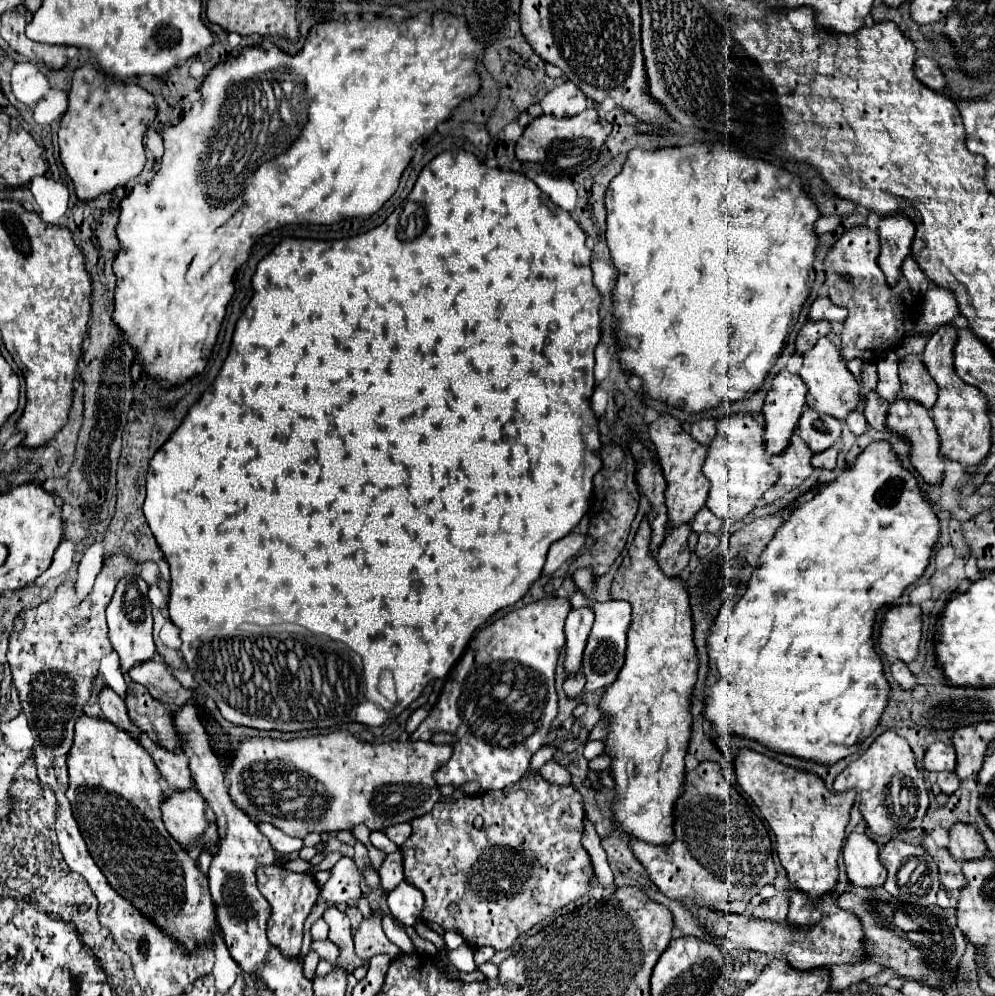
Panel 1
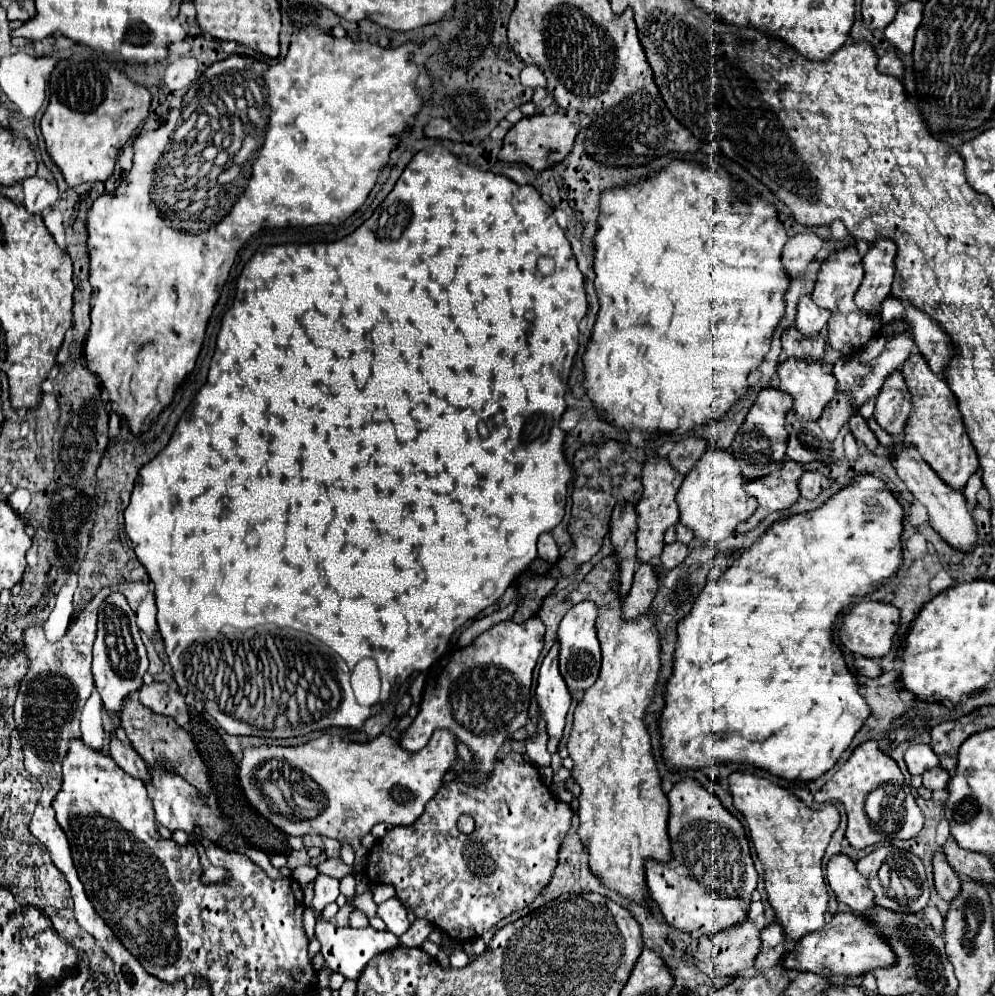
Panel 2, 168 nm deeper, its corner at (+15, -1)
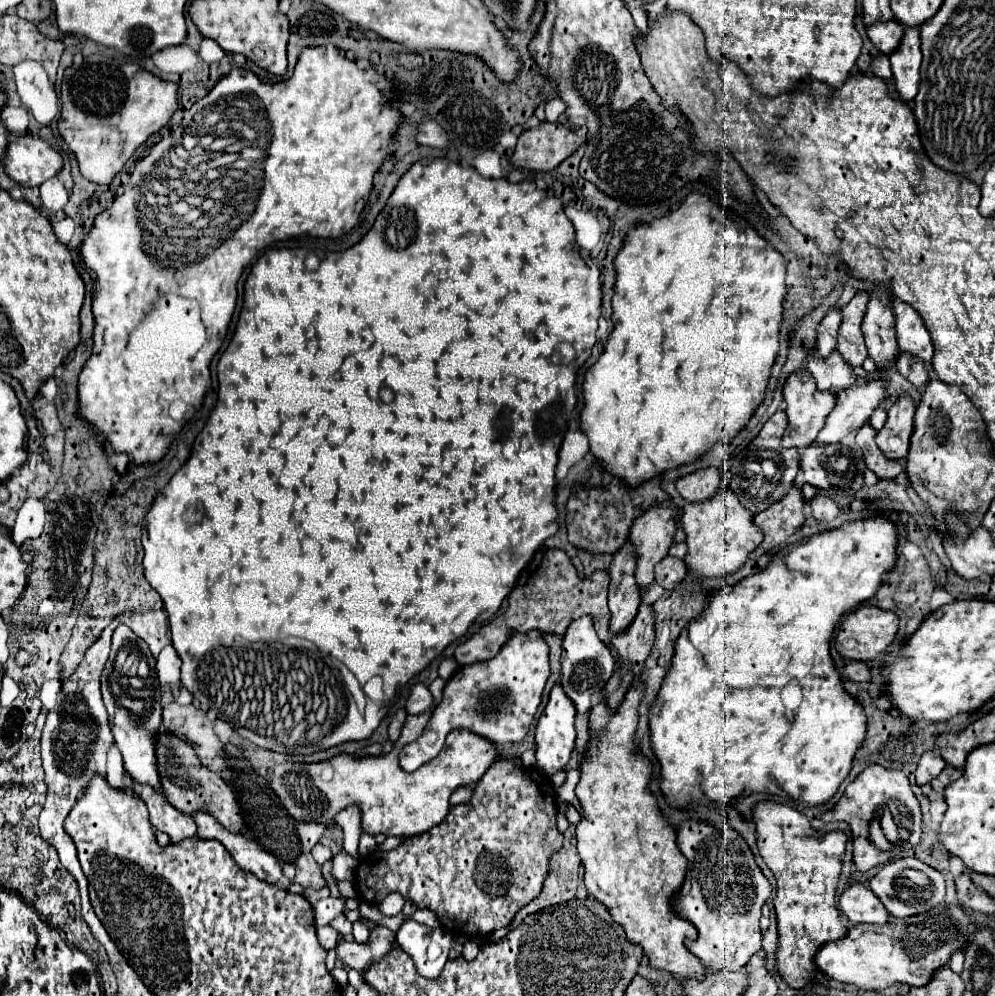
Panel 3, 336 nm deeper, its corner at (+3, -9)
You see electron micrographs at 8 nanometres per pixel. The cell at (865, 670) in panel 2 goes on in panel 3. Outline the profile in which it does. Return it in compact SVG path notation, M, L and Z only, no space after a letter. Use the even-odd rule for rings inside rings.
M847 661L845 665L845 675L847 679L851 681L857 681L857 683L869 683L871 681L871 671L865 663L861 661Z

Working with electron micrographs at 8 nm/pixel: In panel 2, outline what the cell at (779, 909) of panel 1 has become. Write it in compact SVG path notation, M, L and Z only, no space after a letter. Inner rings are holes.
M749 919L743 921L737 927L725 929L721 933L717 933L715 937L703 937L699 939L699 949L695 953L695 965L699 971L703 971L705 975L709 975L711 979L717 977L747 977L753 961L761 949L761 939L759 939L761 929L755 927Z

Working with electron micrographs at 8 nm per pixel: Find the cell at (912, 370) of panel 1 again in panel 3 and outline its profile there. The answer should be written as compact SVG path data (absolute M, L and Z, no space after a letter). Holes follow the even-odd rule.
M909 395L897 397L897 401L889 409L889 417L885 427L877 433L877 445L887 457L901 459L909 451L909 439L913 433L913 415L915 403Z

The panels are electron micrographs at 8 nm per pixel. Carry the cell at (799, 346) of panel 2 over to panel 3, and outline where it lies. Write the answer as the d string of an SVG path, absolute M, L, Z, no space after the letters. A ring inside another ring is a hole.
M837 351L831 353L829 357L825 357L823 361L819 361L819 357L809 353L805 367L813 375L819 389L841 391L853 383L851 367L847 367L847 361L841 359L841 355ZM843 369L845 369L845 373L843 373Z

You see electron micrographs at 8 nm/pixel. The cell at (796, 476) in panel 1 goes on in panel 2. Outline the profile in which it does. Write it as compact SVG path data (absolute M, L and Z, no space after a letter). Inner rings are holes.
M785 461L781 471L755 479L755 481L747 481L745 491L751 497L755 497L759 505L757 505L757 511L753 513L753 517L747 519L745 523L741 523L737 527L737 531L739 533L753 531L767 515L789 509L799 499L801 473L803 473L803 465L799 465L795 461Z

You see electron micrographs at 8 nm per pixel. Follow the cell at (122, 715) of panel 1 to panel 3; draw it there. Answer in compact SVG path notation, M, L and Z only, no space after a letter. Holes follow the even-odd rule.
M133 781L133 791L147 803L151 825L155 829L165 831L171 837L171 843L181 843L181 841L195 835L197 827L195 827L195 821L191 819L191 815L181 813L179 809L175 809L163 797L163 793L155 791L149 785L141 785L137 781Z

